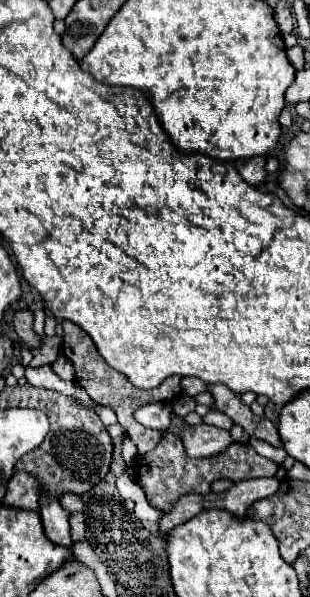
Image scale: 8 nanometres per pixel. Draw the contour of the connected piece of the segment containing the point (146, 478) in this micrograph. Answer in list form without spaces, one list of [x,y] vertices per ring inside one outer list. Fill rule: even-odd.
[[[164,432],[160,438],[160,444],[148,452],[146,456],[138,456],[136,458],[136,480],[138,486],[144,490],[146,500],[162,510],[172,510],[172,504],[176,504],[176,500],[184,494],[192,494],[192,492],[202,492],[208,494],[210,492],[210,484],[214,480],[220,478],[230,478],[234,482],[240,480],[248,480],[248,478],[264,478],[264,476],[274,476],[278,470],[278,464],[262,458],[250,444],[238,444],[234,442],[228,450],[224,450],[218,456],[212,458],[190,458],[184,452],[184,444],[182,438],[178,434],[172,432]]]

